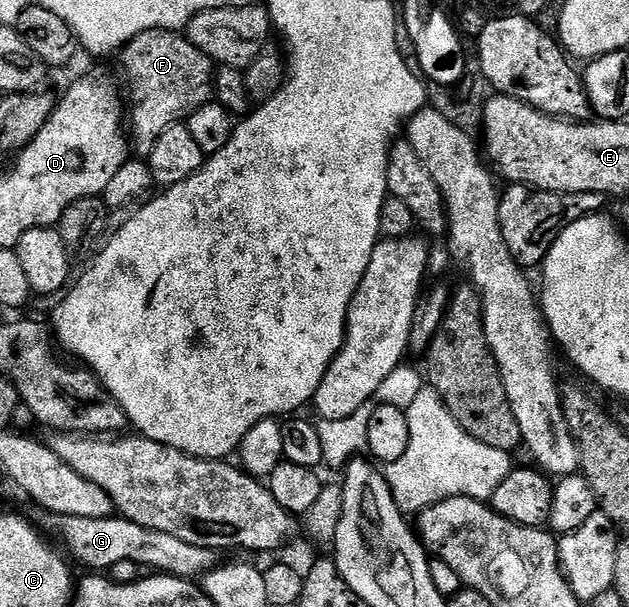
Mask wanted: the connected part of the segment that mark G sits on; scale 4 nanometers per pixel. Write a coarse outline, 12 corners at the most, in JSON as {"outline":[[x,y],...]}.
{"outline":[[121,514],[64,516],[69,555],[90,570],[128,559],[198,578],[215,549],[145,528]]}

